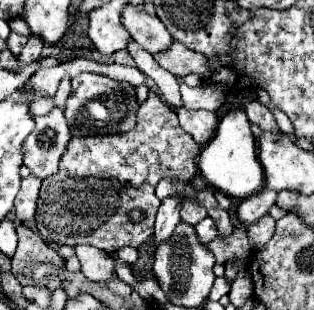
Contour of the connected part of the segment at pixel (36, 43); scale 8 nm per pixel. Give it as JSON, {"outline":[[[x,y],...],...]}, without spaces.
{"outline":[[[29,36],[29,42],[25,44],[23,52],[17,56],[19,62],[21,64],[31,64],[31,62],[39,60],[39,56],[41,56],[41,52],[43,52],[45,46],[47,44],[45,44],[45,40],[41,40],[41,36]]]}

